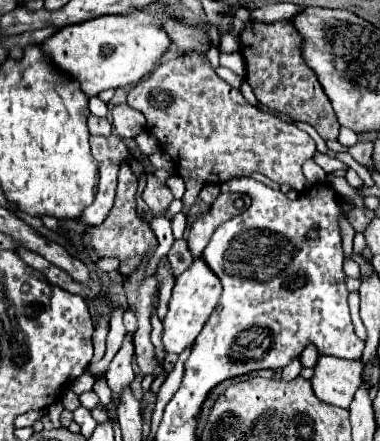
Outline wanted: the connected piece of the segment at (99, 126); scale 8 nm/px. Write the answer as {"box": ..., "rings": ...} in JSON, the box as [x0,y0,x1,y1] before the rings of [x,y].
{"box":[89,117,111,135],"rings":[[[89,117],[89,131],[91,135],[111,135],[111,123],[109,119],[99,119],[99,117]]]}

